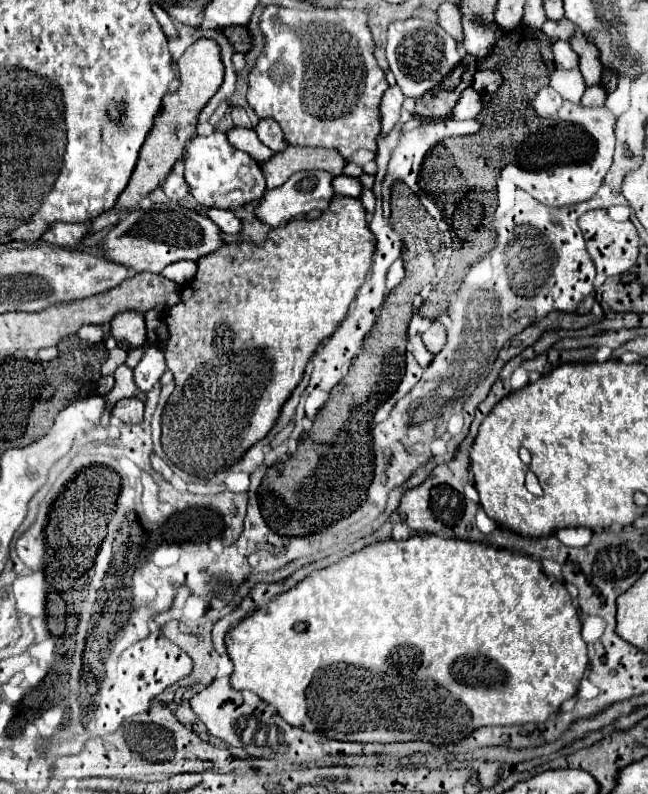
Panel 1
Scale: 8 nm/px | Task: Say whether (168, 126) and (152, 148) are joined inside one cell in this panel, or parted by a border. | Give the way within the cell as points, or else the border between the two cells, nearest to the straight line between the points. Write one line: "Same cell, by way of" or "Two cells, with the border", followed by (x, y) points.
Same cell, by way of (160, 137)

